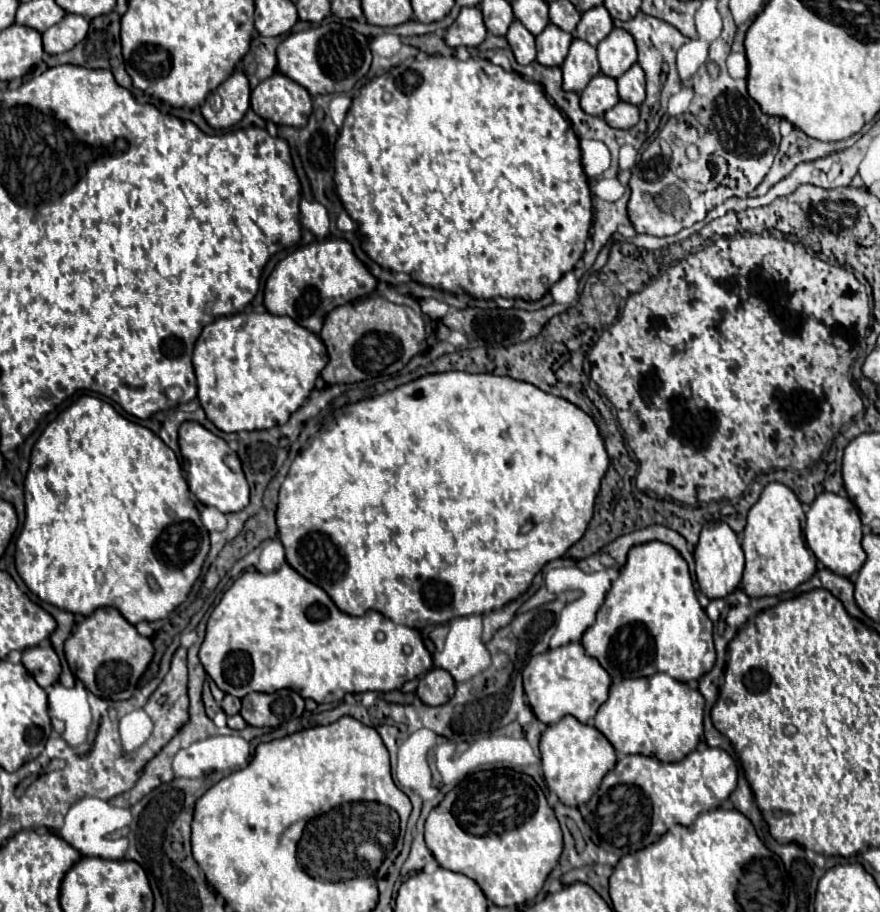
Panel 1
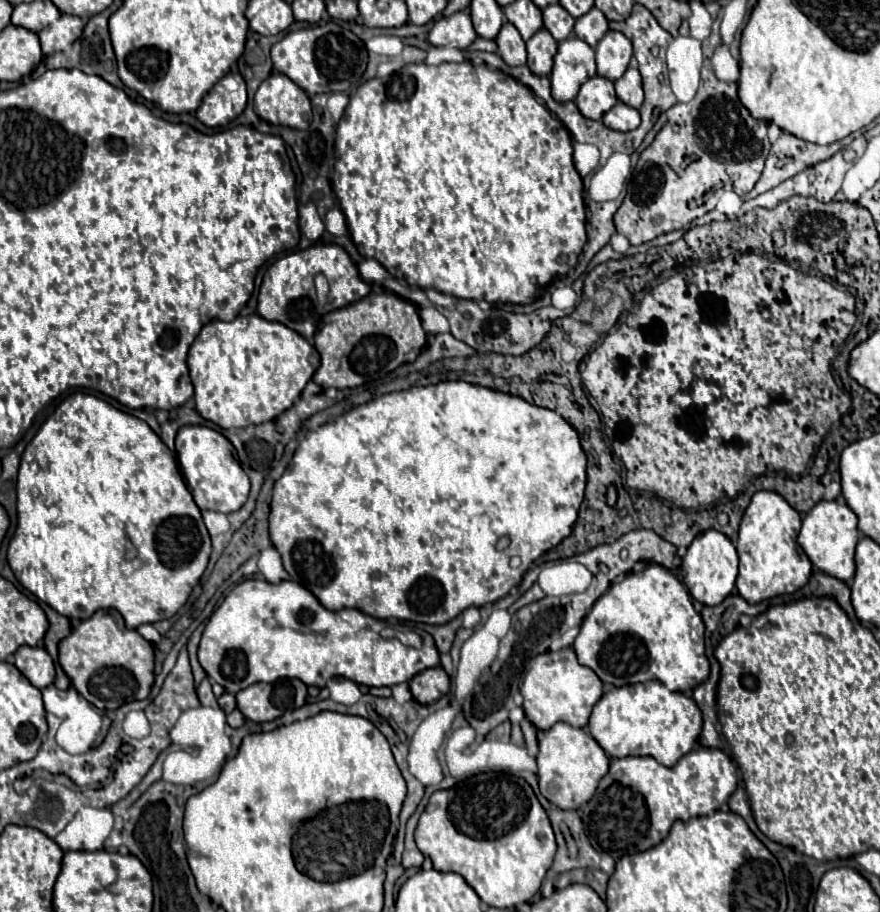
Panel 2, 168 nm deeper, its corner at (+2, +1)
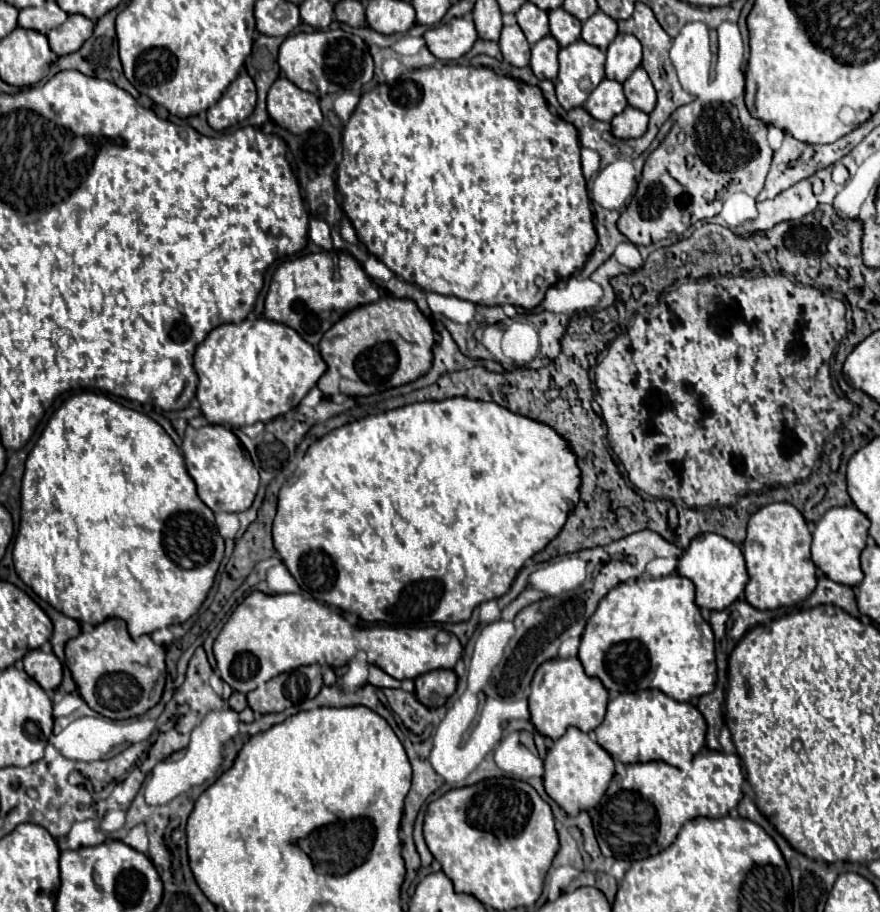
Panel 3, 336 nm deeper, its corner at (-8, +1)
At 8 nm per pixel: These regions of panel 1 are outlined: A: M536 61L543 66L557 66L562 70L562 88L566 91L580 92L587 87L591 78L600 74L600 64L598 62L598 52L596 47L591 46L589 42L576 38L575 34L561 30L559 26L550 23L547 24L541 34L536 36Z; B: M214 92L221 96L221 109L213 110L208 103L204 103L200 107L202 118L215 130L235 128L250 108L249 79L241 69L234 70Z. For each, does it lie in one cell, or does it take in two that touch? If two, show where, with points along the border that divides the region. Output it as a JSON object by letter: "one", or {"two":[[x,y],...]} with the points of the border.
{"A":{"two":[[575,36],[568,47],[568,52],[560,67]]},"B":"one"}

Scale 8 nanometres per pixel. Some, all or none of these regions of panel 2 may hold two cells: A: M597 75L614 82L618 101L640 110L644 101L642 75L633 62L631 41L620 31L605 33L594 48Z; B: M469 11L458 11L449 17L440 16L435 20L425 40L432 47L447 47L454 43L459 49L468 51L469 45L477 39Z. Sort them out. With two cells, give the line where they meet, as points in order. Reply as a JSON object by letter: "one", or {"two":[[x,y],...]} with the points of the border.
{"A":{"two":[[633,62],[619,78],[613,81]]},"B":"one"}

